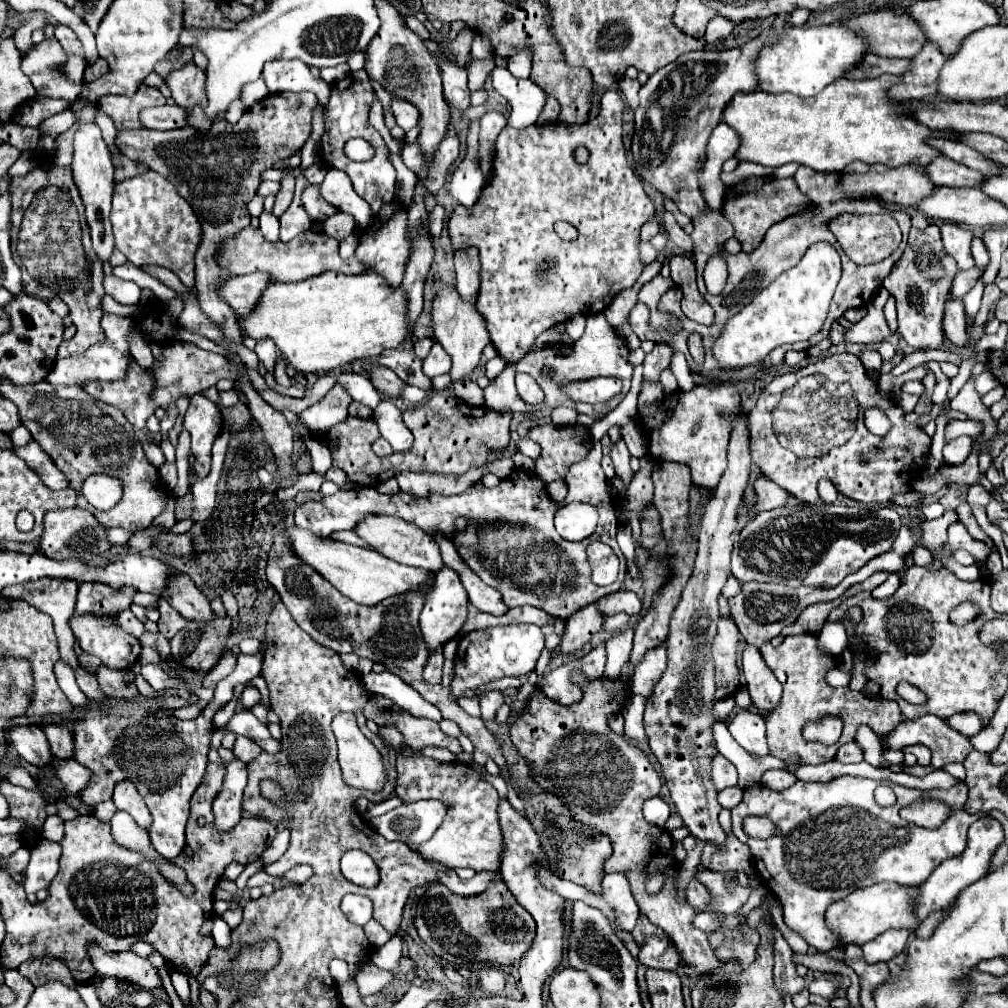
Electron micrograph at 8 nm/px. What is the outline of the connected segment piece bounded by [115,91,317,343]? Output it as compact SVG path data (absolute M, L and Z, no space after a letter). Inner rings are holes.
M309 91L275 93L245 111L235 125L221 119L213 121L207 131L199 131L195 127L177 131L141 129L137 133L119 133L115 139L117 147L127 157L143 159L151 171L167 177L197 213L203 227L203 241L195 257L195 287L199 289L199 305L203 313L215 319L223 333L235 343L241 343L243 337L235 309L227 305L217 291L217 285L229 279L229 273L221 269L217 261L217 251L225 239L235 237L249 225L251 217L247 213L247 203L257 193L261 173L271 167L273 161L285 159L293 151L301 149L309 139L313 105L317 105L317 97Z

